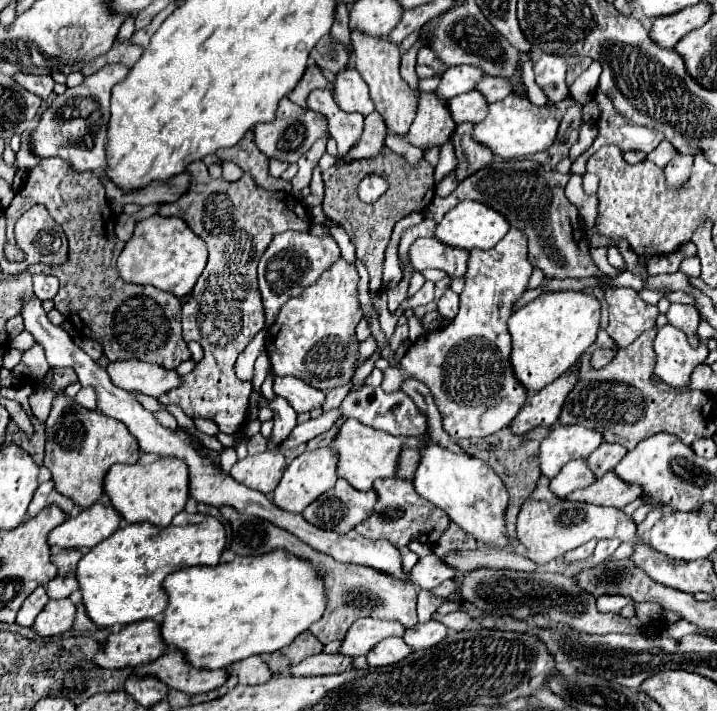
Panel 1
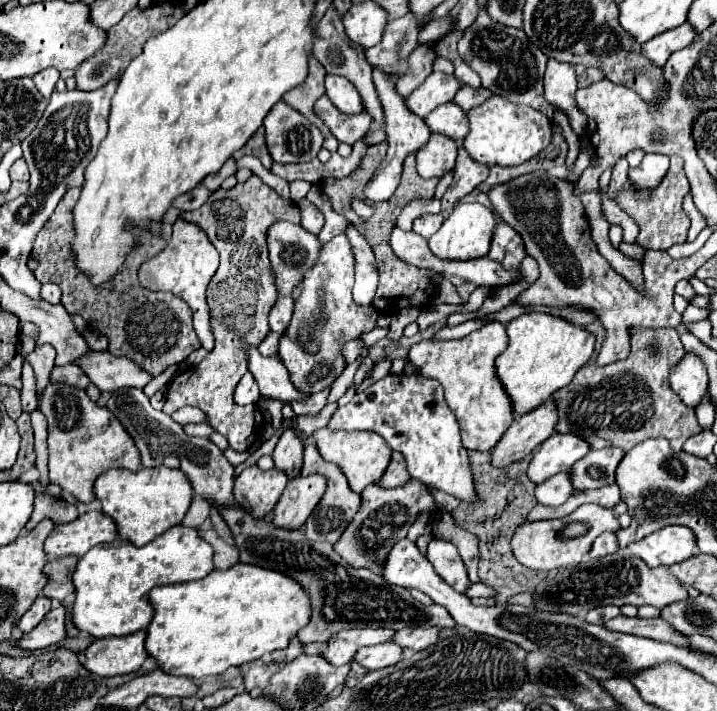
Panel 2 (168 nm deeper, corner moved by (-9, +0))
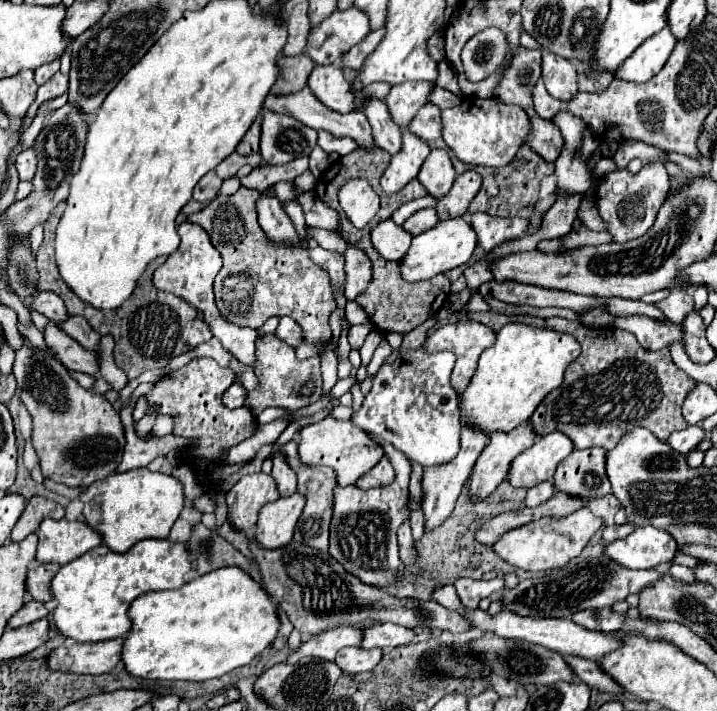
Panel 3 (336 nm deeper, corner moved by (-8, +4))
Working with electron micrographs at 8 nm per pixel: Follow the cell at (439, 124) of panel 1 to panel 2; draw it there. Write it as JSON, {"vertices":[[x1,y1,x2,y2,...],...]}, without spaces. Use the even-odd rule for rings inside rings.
{"vertices":[[431,133,429,141,417,153,417,171,421,177,441,177,455,167,457,143,443,133]]}

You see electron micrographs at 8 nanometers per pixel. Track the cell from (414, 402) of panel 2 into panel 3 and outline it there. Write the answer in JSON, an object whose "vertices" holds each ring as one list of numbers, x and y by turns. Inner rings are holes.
{"vertices":[[424,347,400,351,396,361,380,367,378,375,372,381,372,389,366,395,360,411,354,413,352,423,364,431,370,431,390,441,410,461,416,461,424,467,452,461,460,449,460,431,462,431,462,421,458,413,458,393,450,385,450,373,454,369,454,363,456,363,456,355,450,351,428,353]]}

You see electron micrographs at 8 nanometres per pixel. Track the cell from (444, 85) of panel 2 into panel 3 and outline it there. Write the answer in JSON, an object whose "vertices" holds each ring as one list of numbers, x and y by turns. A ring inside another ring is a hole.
{"vertices":[[426,81,394,85,386,95,386,107,392,121,400,127,406,127,410,117,414,117,414,113,418,113,418,109,426,103,426,93,430,93,430,87,434,85,426,85]]}

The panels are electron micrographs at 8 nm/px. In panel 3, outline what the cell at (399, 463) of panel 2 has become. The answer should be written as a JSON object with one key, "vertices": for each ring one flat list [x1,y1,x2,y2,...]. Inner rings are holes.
{"vertices":[[384,457,366,475,362,475,354,485,358,489,372,489,372,487,386,487,392,481,394,481,394,467]]}

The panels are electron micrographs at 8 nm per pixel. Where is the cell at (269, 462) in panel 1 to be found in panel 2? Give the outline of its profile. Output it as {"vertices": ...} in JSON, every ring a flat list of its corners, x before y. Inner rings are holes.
{"vertices":[[251,465,235,479,235,499,251,509,253,517,263,517,273,511,285,485,287,475,281,469,273,467,263,471,257,465]]}

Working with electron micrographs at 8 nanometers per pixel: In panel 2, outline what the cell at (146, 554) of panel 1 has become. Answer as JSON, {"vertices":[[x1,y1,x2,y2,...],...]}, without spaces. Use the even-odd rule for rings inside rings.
{"vertices":[[183,523,169,529,163,537,137,547,131,541,117,537,111,543,101,543,79,559,73,573,75,605,73,623,97,639,123,637,147,629,155,609,149,601,149,591,157,585,195,581,213,571,213,547,199,537,195,527]]}

